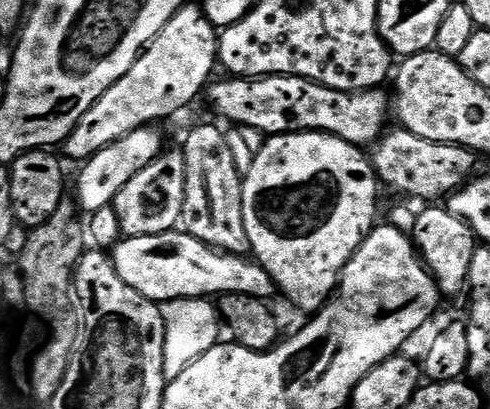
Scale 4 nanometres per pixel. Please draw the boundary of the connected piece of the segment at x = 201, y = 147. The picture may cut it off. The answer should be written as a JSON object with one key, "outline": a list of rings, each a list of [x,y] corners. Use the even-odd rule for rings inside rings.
{"outline":[[[195,126],[181,143],[181,149],[185,168],[182,229],[214,250],[225,254],[250,255],[251,245],[243,216],[244,175],[235,164],[235,156],[226,136],[215,126]]]}

